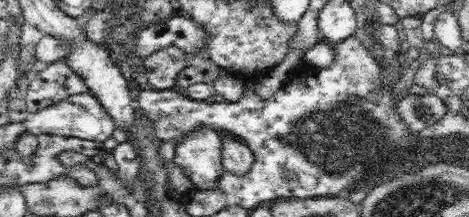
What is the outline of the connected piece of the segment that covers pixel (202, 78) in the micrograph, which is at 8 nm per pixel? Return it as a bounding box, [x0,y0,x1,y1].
[175,51,221,90]

